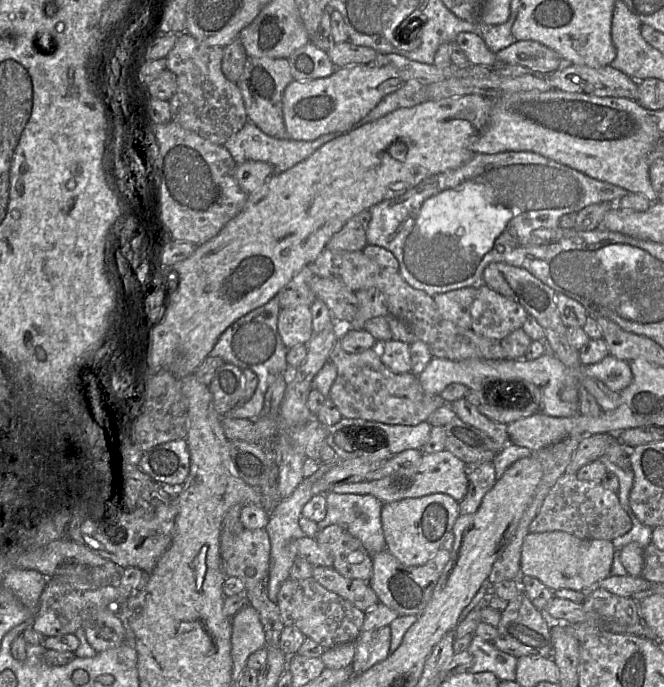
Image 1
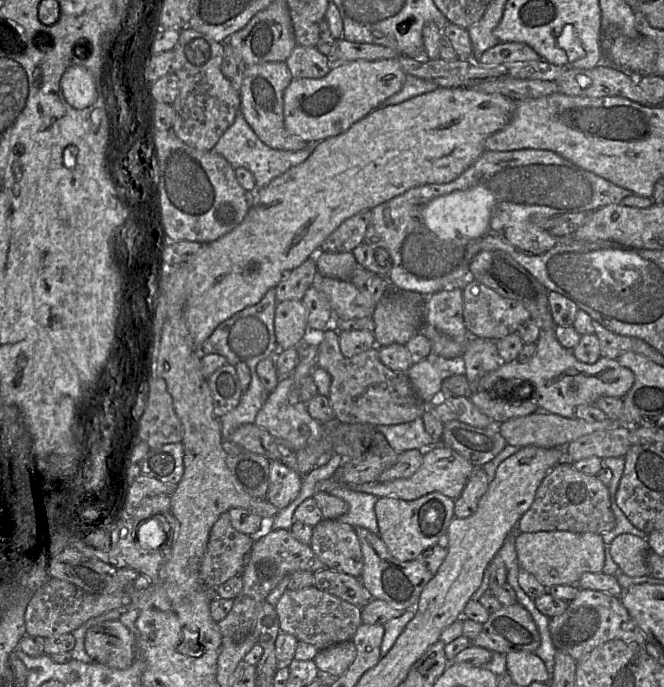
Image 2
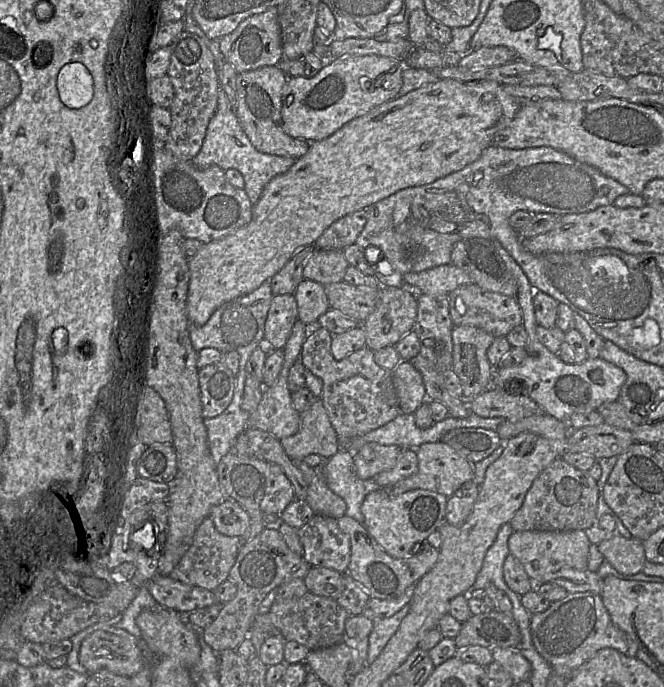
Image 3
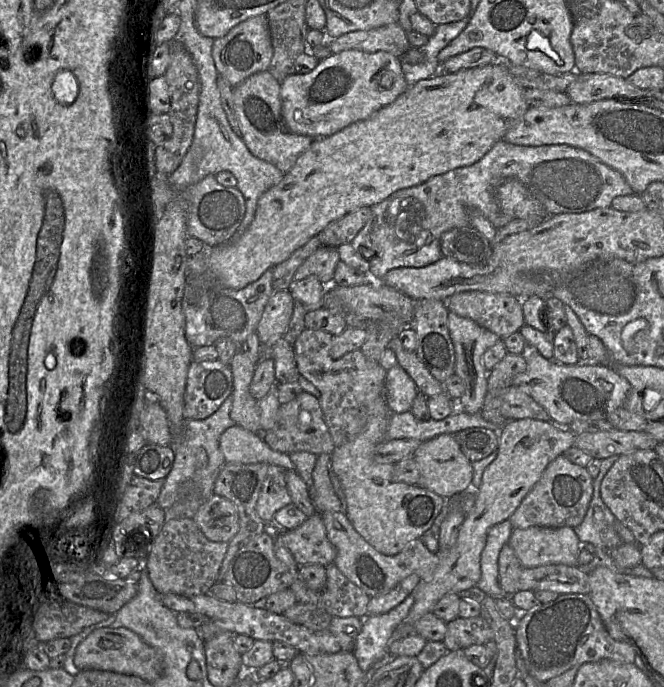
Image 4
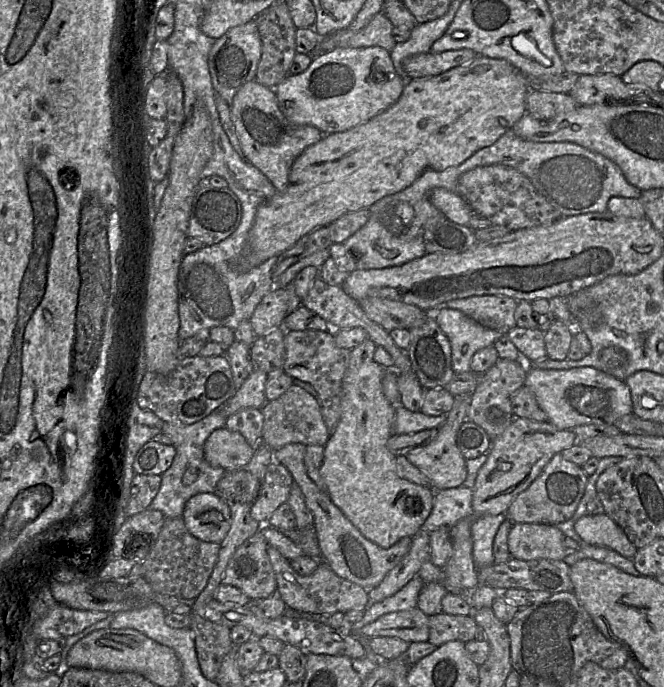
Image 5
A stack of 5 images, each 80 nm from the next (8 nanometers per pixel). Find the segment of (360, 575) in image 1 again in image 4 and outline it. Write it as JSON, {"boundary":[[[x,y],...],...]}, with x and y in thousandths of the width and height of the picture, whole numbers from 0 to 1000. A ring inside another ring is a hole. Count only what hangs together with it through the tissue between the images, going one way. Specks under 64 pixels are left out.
{"boundary":[[[476,745],[446,770],[417,773],[414,783],[423,783],[450,824],[480,821],[489,825],[503,820],[508,802],[494,785],[482,747]]]}

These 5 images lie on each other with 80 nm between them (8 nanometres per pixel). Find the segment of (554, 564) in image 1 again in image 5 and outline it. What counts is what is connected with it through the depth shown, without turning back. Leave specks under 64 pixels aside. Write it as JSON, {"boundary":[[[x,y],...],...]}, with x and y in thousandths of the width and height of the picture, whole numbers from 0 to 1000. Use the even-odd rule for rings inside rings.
{"boundary":[[[806,761],[773,763],[765,776],[765,799],[780,815],[849,817],[869,801],[851,798],[852,779],[837,766]]]}

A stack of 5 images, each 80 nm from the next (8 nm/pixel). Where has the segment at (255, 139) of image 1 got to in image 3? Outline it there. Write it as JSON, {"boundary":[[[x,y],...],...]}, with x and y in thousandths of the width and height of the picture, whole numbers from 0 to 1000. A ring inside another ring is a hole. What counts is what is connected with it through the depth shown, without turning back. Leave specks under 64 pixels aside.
{"boundary":[[[336,131],[328,132],[328,151],[325,162],[315,176],[310,197],[300,223],[289,231],[292,240],[312,245],[327,240],[337,249],[358,247],[367,261],[367,278],[383,300],[399,271],[416,256],[429,252],[446,234],[440,229],[401,224],[389,220],[369,195],[355,164],[346,157]]]}

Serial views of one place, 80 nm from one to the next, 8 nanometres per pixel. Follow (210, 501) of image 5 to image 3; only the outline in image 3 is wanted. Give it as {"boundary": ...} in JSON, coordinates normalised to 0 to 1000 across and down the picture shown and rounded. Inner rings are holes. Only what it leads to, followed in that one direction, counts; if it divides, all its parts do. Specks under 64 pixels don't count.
{"boundary":[[[345,725],[322,737],[313,754],[331,776],[346,782],[363,780],[375,766],[373,747]]]}

